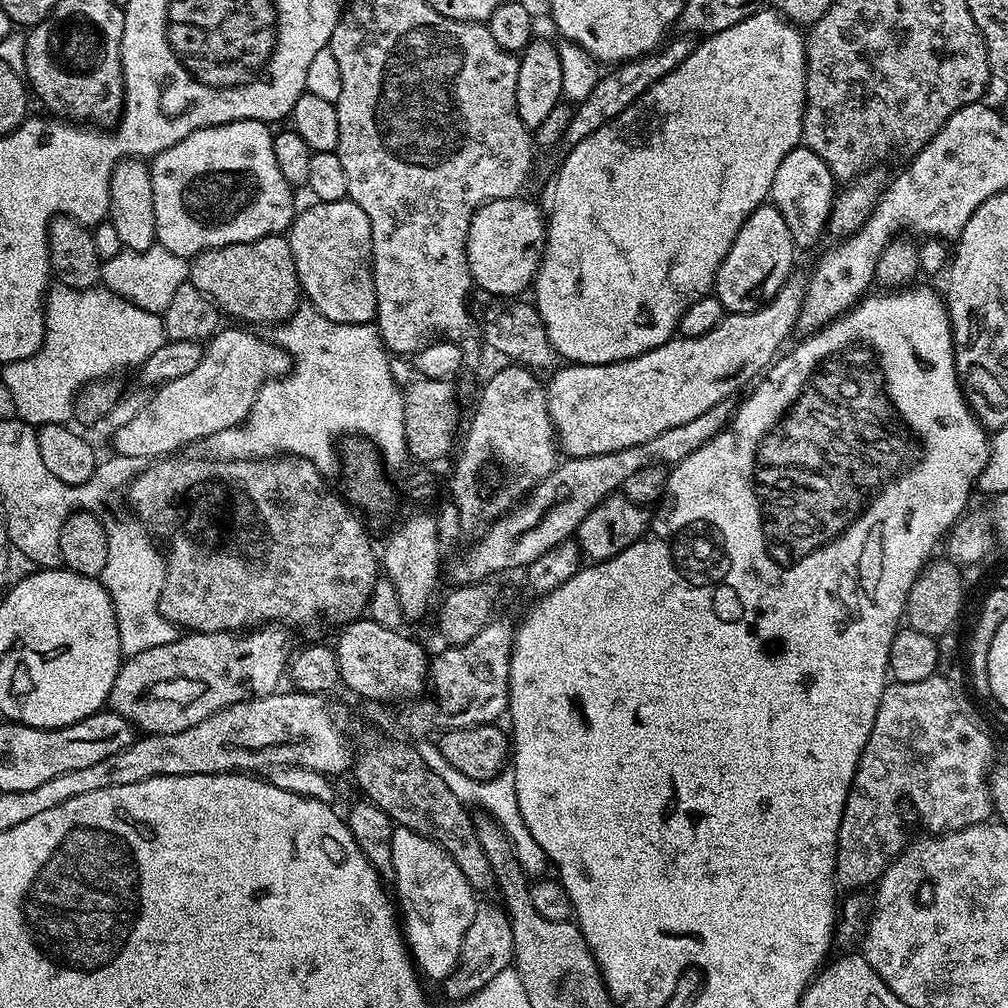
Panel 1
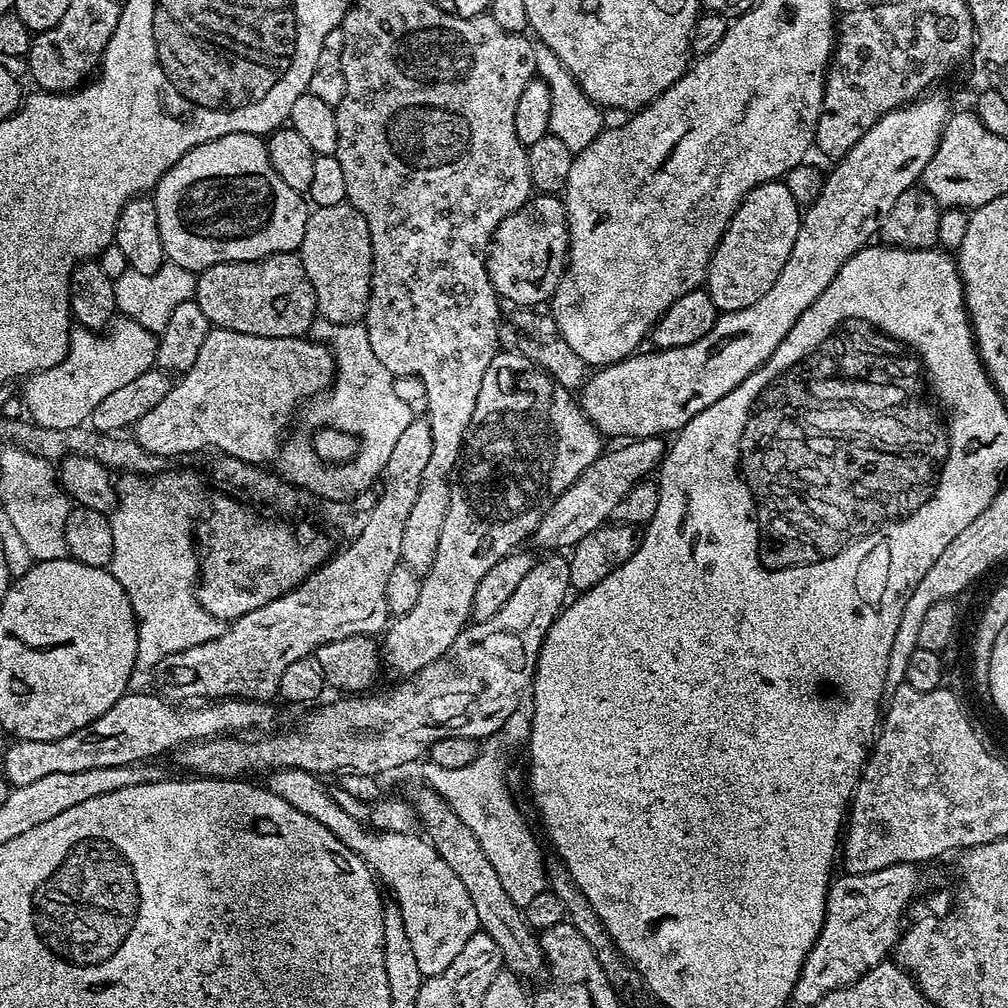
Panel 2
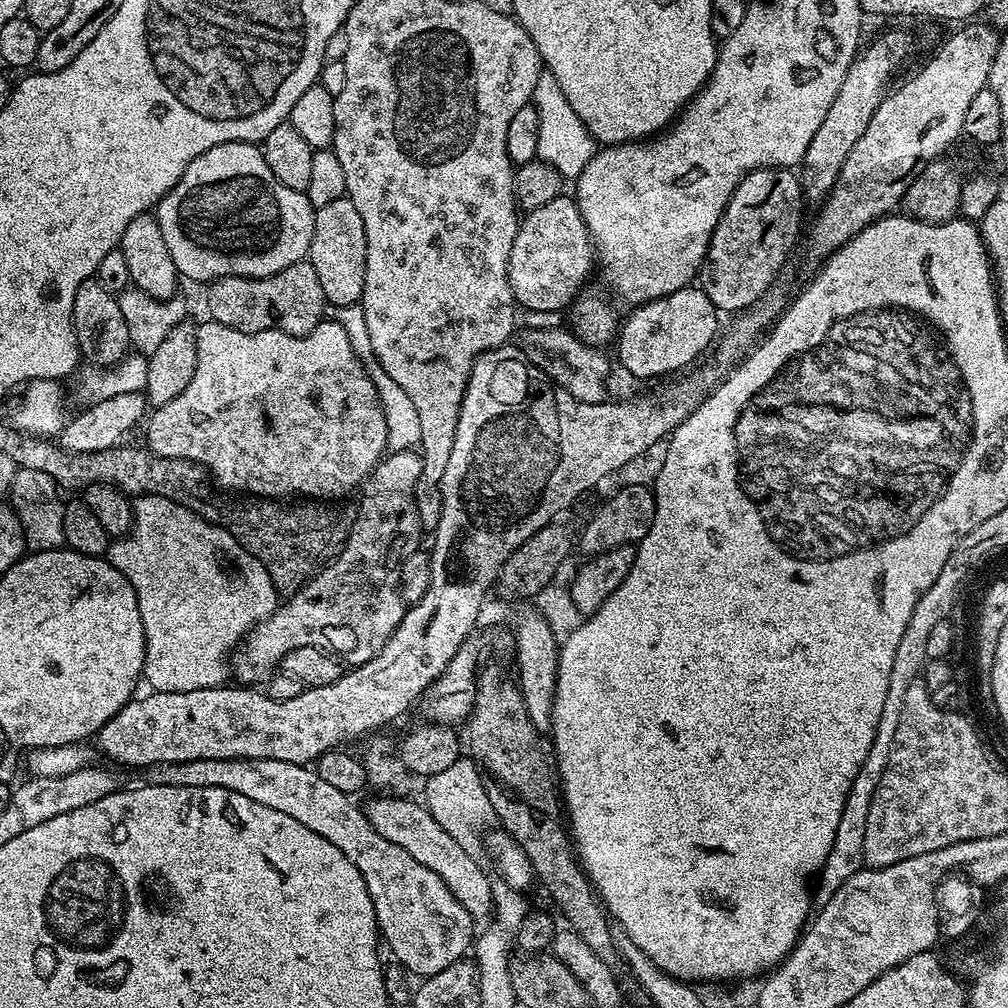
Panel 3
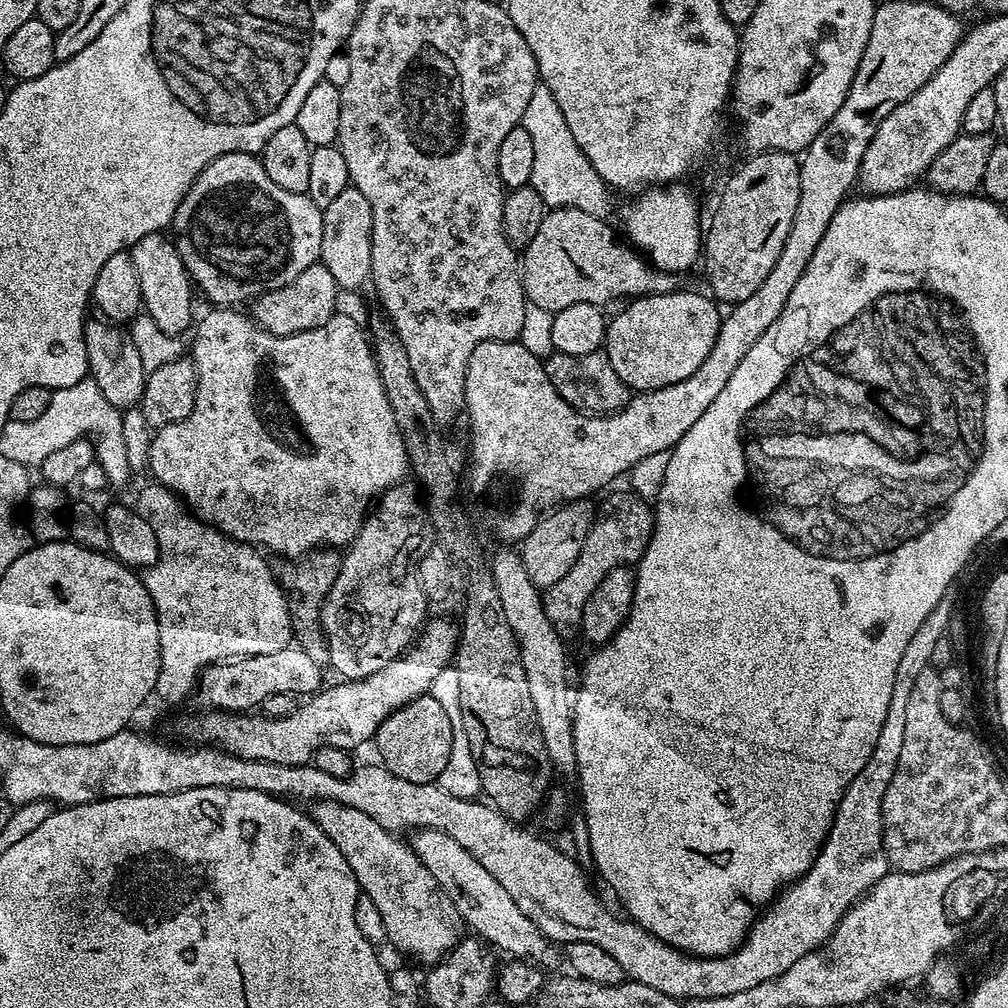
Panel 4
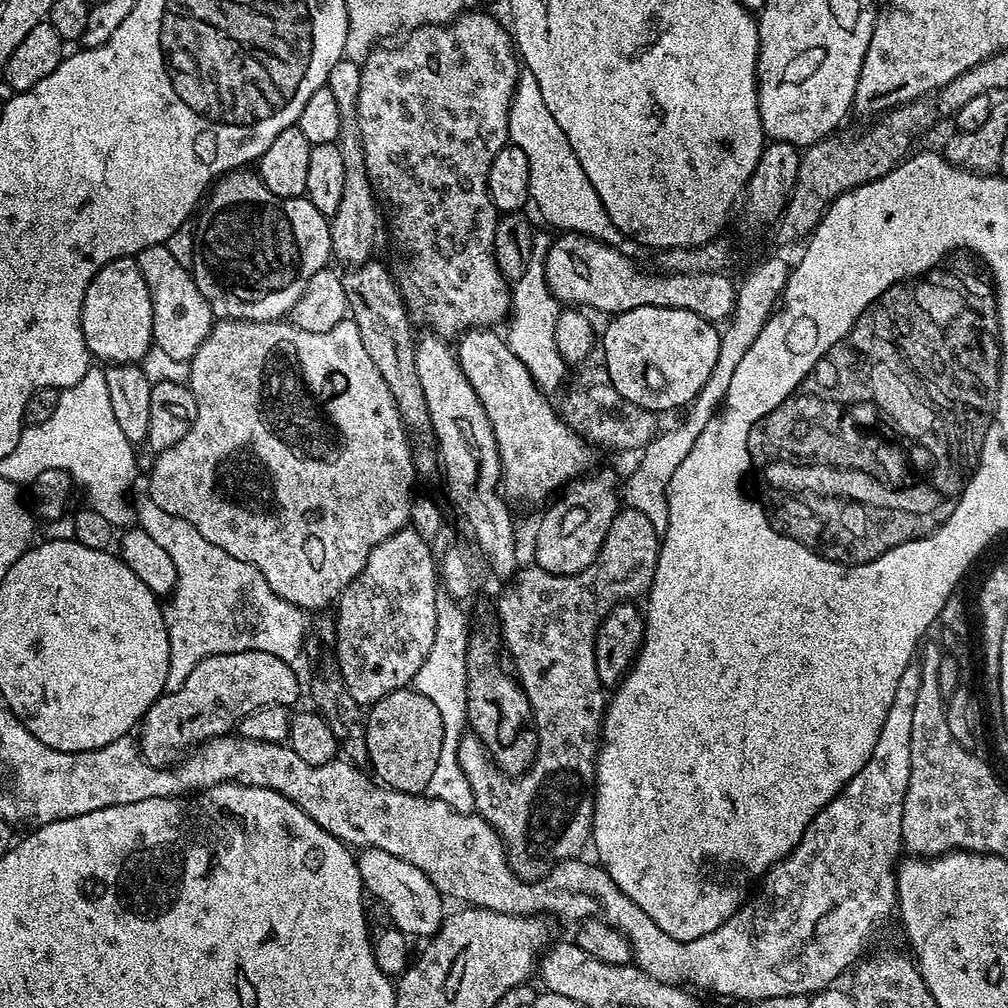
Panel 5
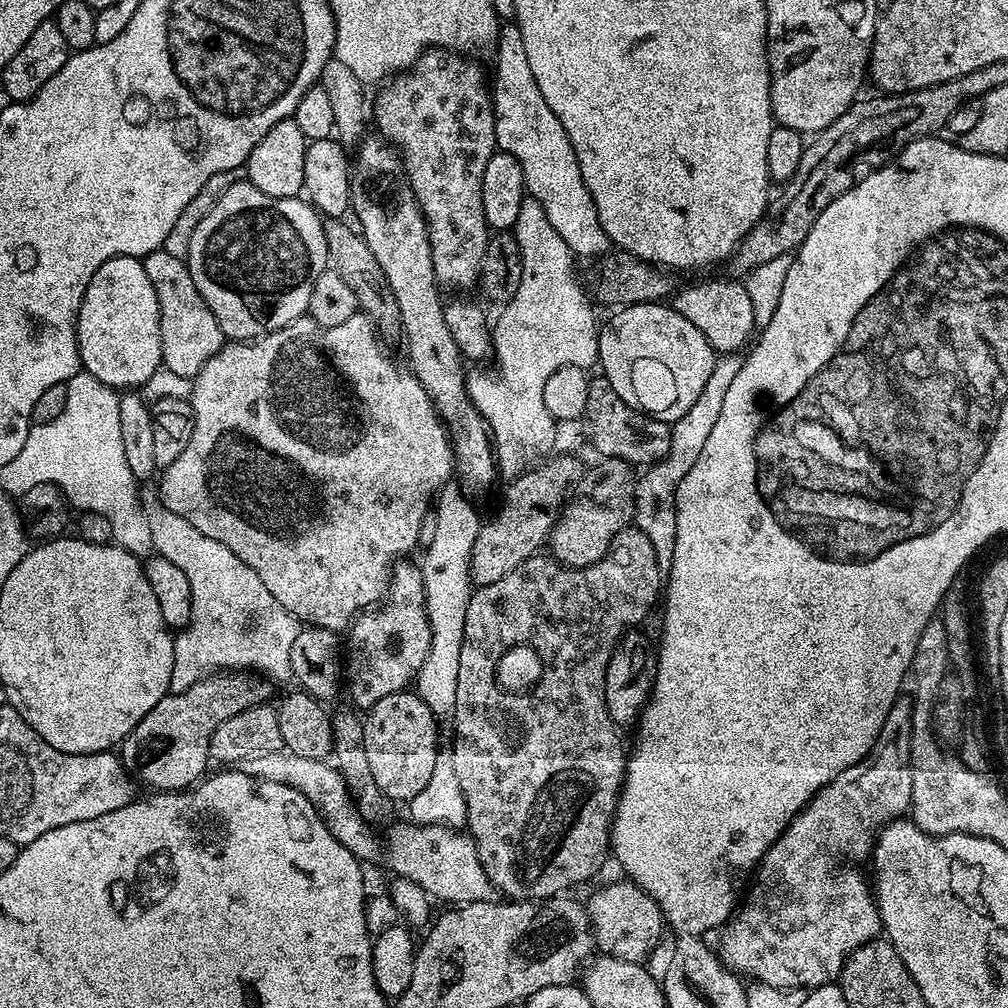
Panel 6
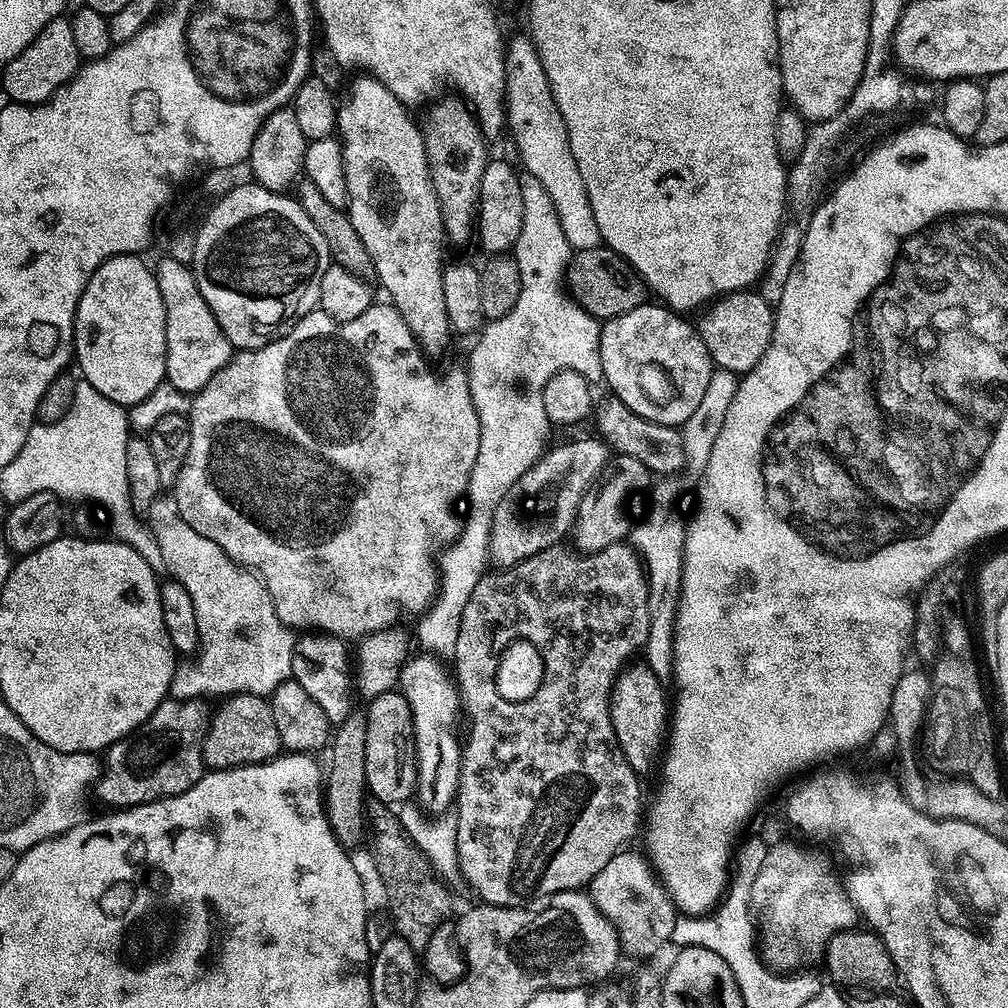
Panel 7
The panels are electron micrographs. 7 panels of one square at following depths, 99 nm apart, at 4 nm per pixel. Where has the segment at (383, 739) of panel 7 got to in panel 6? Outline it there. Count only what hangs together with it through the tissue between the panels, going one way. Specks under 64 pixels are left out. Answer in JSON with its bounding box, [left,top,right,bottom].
[364,690,438,802]

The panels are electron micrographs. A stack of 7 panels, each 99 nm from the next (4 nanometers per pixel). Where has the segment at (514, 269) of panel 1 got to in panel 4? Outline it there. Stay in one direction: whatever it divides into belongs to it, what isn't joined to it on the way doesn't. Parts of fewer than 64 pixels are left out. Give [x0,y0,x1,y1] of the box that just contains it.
[522,208,678,313]

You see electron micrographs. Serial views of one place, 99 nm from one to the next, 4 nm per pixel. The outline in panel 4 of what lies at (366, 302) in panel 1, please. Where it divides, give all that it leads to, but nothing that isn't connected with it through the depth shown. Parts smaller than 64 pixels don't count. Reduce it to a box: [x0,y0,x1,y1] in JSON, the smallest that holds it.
[320,186,372,292]

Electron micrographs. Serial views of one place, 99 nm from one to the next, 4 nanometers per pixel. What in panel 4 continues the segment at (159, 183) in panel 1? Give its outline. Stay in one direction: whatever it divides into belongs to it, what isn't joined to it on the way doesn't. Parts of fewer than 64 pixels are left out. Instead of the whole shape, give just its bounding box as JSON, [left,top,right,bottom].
[170,152,323,306]

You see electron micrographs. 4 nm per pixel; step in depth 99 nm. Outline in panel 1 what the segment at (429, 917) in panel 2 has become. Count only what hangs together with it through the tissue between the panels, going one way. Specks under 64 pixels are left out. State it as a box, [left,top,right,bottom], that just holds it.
[393,826,478,982]

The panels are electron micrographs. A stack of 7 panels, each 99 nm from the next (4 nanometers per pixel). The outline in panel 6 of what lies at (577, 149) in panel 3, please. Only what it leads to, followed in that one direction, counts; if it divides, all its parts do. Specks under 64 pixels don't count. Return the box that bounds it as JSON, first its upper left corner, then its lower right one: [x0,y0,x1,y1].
[494,22,610,257]

